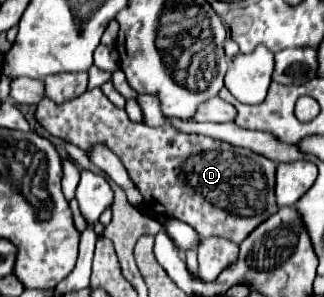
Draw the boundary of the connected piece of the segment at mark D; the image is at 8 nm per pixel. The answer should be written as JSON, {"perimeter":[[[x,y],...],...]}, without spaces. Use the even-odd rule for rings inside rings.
{"perimeter":[[[101,89],[85,91],[83,95],[65,101],[65,103],[53,103],[51,99],[43,99],[37,105],[37,121],[55,137],[69,141],[81,149],[89,149],[93,143],[103,143],[109,147],[125,165],[131,181],[143,195],[143,203],[153,213],[173,215],[181,219],[183,223],[189,223],[197,229],[201,237],[225,237],[233,243],[239,243],[239,239],[245,239],[257,223],[265,221],[273,211],[277,211],[275,203],[275,163],[267,159],[265,155],[259,155],[251,149],[235,147],[205,135],[187,135],[179,133],[177,129],[163,125],[159,129],[151,129],[145,123],[133,123],[127,119],[125,109],[115,107]]]}

